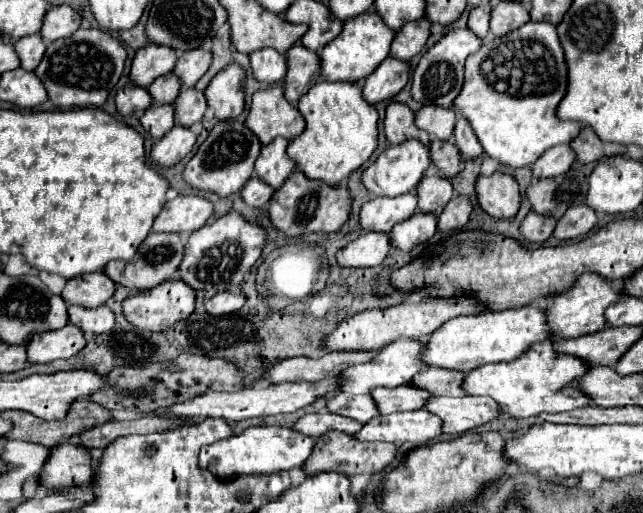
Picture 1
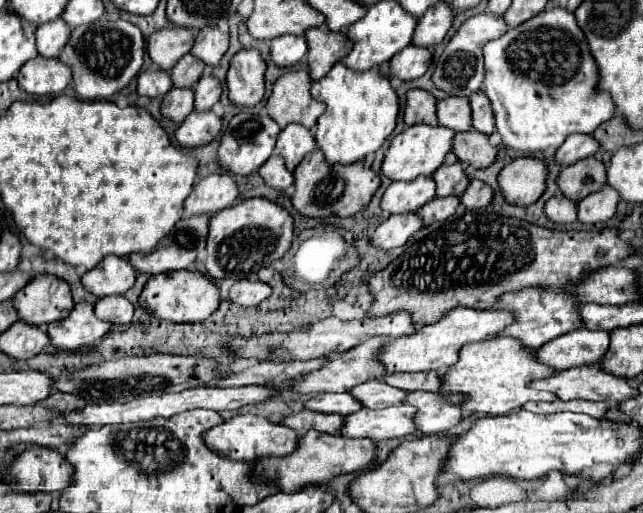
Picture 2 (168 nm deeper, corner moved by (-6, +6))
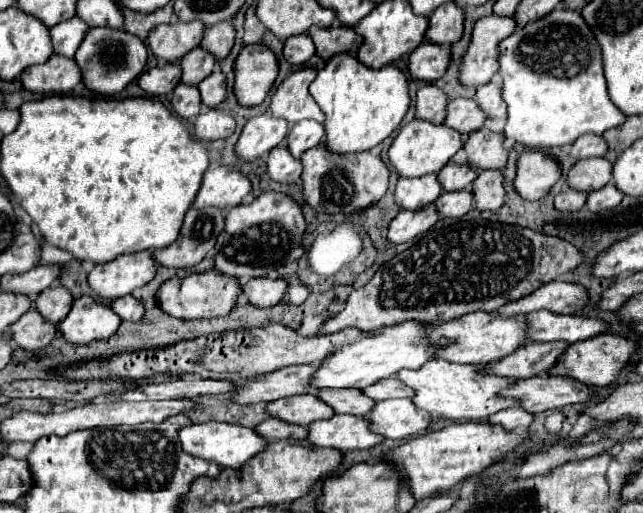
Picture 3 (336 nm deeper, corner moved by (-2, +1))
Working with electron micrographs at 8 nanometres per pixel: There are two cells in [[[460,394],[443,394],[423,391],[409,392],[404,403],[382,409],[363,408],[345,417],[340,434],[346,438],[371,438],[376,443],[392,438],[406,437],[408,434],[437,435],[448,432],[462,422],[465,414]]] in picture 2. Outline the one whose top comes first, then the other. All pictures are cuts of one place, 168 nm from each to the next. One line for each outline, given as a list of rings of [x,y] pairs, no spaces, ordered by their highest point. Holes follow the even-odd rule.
[[[414,391],[408,393],[404,403],[417,408],[414,421],[418,435],[437,435],[448,432],[465,418],[462,400],[460,394]]]
[[[400,403],[382,409],[363,408],[345,417],[340,434],[346,438],[371,438],[376,443],[392,438],[406,437],[417,433],[414,421],[417,408],[409,403]]]

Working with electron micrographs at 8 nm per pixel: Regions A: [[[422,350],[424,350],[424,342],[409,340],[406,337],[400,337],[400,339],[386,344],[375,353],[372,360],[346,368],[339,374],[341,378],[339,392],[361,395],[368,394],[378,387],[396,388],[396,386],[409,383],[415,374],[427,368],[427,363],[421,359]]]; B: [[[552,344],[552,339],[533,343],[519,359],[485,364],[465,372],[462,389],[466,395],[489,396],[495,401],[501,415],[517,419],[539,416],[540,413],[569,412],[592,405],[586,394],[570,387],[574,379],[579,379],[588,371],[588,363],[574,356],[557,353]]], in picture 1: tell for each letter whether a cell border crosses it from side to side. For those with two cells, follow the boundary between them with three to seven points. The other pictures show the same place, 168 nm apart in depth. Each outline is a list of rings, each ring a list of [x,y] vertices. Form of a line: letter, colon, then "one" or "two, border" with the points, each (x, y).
A: one
B: one

